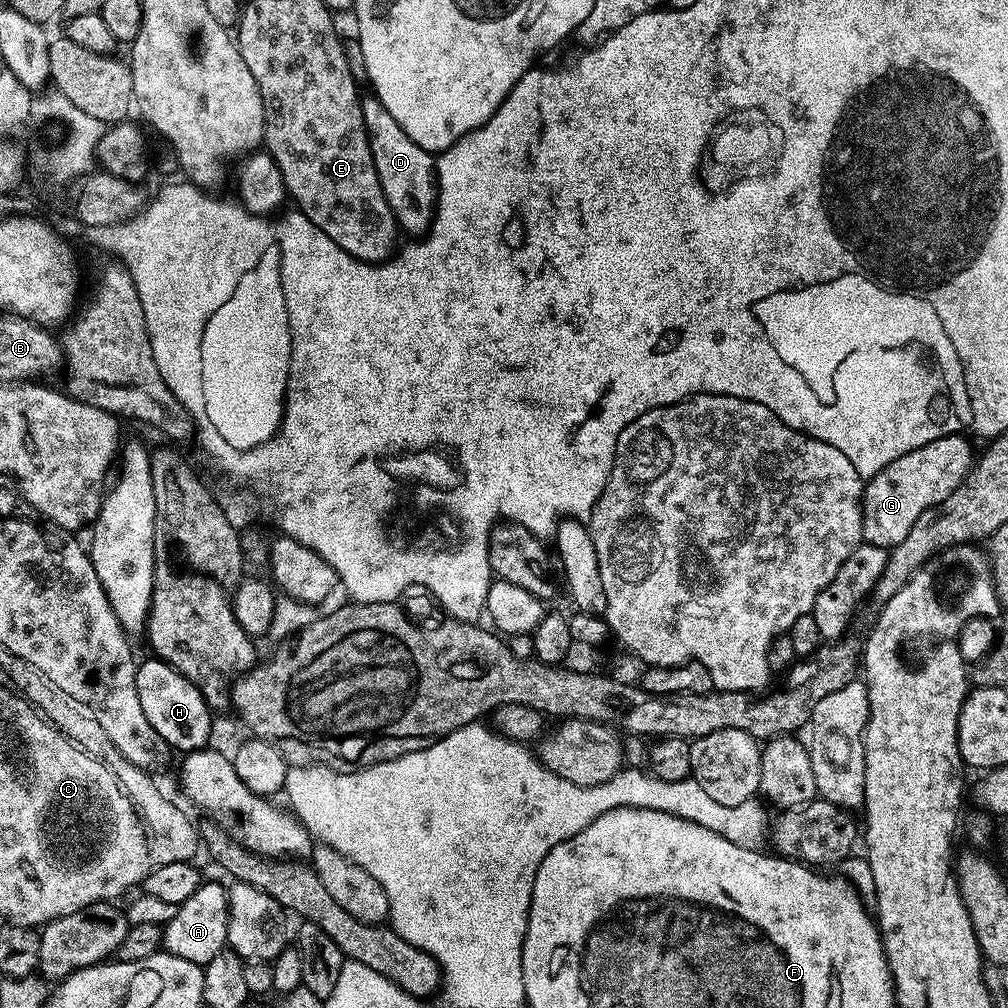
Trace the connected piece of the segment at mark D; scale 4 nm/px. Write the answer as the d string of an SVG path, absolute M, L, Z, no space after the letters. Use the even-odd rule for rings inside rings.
M368 94L360 101L362 122L366 122L366 134L370 150L374 154L374 170L378 170L378 182L382 182L382 194L390 202L401 233L409 232L409 237L419 238L432 226L436 217L436 193L438 191L438 173L433 153L422 150L398 122L394 122L390 110L382 106L375 94Z

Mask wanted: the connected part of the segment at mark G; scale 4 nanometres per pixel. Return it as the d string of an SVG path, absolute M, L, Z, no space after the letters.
M967 435L943 436L934 442L926 442L918 450L896 455L894 462L878 474L867 477L862 488L862 530L863 543L891 550L910 534L910 526L927 508L950 498L954 490L968 477L974 463L973 441Z

